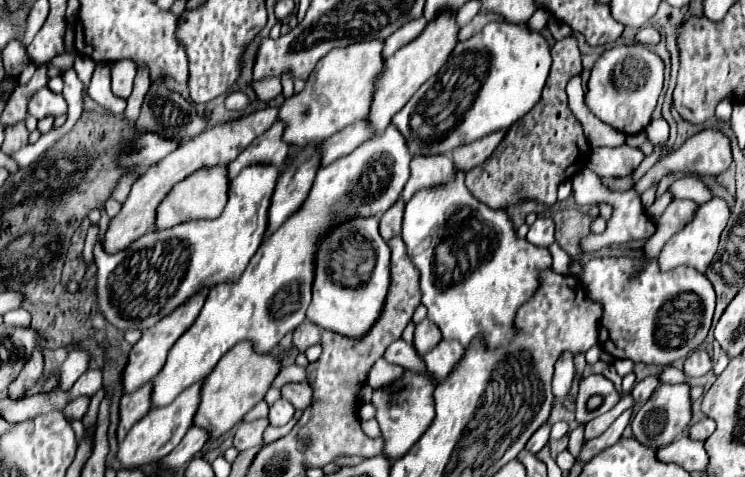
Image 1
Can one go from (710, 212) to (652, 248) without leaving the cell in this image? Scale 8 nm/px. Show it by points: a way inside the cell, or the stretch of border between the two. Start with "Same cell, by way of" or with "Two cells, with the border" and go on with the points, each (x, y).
Two cells, with the border (657, 259), (664, 244), (674, 234), (683, 230), (690, 220), (693, 220), (698, 205)

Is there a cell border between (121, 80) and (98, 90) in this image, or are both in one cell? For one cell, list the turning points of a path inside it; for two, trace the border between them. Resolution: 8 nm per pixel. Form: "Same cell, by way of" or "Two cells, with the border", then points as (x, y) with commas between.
Two cells, with the border (114, 63), (112, 64), (112, 68), (110, 68), (110, 76), (112, 76), (112, 92), (118, 98), (127, 100)

